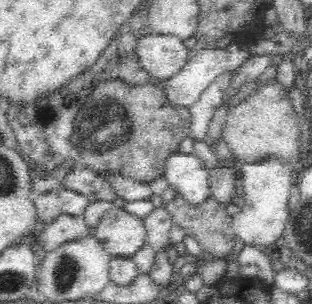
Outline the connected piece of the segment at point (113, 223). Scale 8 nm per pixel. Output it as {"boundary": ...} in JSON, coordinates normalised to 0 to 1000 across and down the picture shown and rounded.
{"boundary":[[[349,688],[308,737],[295,773],[327,803],[346,839],[423,849],[471,806],[462,717],[404,688]]]}

